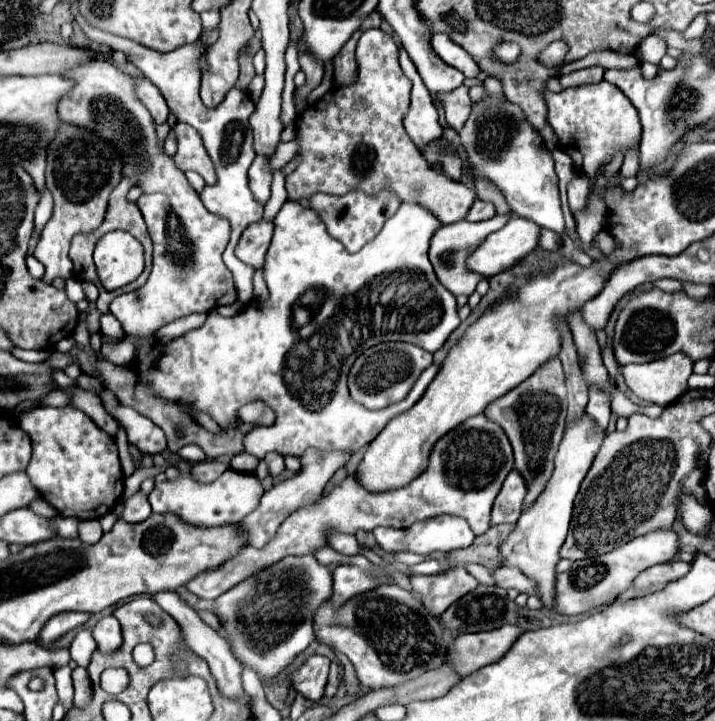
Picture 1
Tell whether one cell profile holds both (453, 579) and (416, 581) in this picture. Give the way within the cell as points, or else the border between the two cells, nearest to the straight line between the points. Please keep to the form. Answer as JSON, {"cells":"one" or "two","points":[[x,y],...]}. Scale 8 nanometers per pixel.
{"cells":"one","points":[[438,581]]}

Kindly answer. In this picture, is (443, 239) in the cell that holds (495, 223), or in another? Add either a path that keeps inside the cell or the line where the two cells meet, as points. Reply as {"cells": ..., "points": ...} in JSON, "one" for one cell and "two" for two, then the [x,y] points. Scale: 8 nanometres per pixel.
{"cells":"one","points":[[469,234]]}

